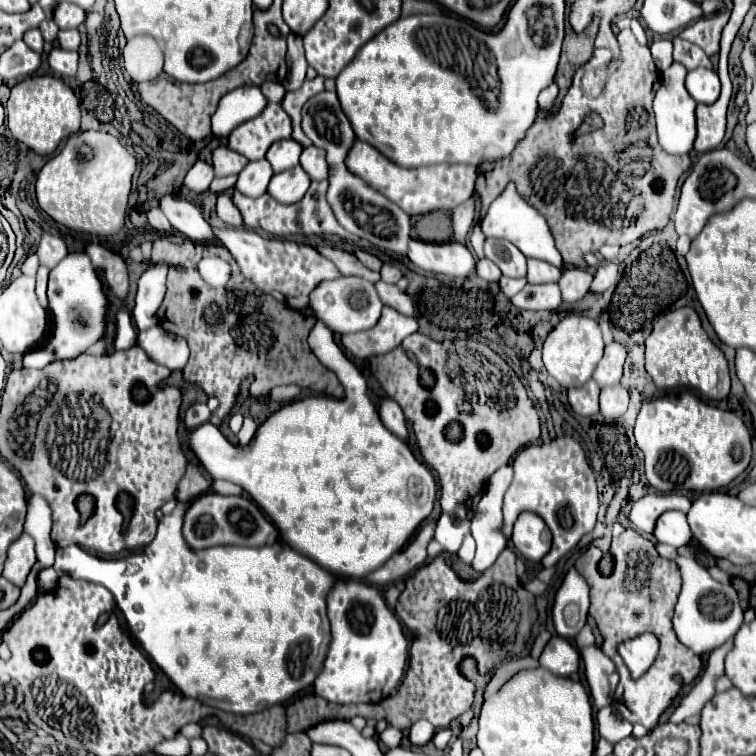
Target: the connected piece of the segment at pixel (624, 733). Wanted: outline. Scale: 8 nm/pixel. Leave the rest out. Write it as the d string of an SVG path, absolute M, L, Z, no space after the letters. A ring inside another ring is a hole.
M603 707L597 711L597 731L611 745L631 735L631 723L619 715L613 707Z

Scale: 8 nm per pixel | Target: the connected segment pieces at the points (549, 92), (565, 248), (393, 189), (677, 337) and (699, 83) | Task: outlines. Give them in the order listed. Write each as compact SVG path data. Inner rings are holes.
M553 83L553 85L549 85L547 89L543 89L541 93L539 93L539 105L543 107L543 109L551 109L553 107L553 101L555 101L555 97L557 97L557 85Z
M623 29L617 35L617 43L621 49L621 57L617 61L615 71L607 77L603 91L597 97L591 97L583 91L583 67L577 69L559 111L549 113L539 109L533 125L529 127L529 133L525 133L525 137L517 143L517 149L507 159L497 161L493 171L483 173L485 189L479 195L483 203L481 213L485 211L485 205L499 197L505 185L513 181L517 185L519 195L547 219L561 257L583 257L585 253L597 251L605 243L623 245L641 239L645 233L653 229L663 229L674 211L677 181L691 167L689 155L669 155L657 143L651 103L655 97L653 83L659 79L659 71L649 55L649 49L637 43L631 29ZM589 111L597 111L605 123L605 127L597 133L597 141L587 141L589 137L573 137L573 131L581 125L583 115ZM657 179L662 181L661 190L654 187Z
M355 141L345 163L351 173L359 175L363 181L367 181L373 189L381 191L389 201L399 205L409 215L423 215L423 213L437 211L437 209L449 211L461 205L465 199L473 195L475 179L477 179L477 167L473 165L441 163L441 165L415 167L415 169L399 167L365 141Z
M679 307L669 311L667 315L659 317L659 321L655 321L651 335L645 339L645 369L651 375L655 387L659 391L669 391L669 389L679 389L679 387L687 387L693 391L699 391L705 399L709 401L721 401L729 395L729 367L725 361L723 351L707 337L707 333L701 327L699 315L695 313L693 307Z
M693 69L687 73L687 91L697 103L715 103L719 97L719 77L713 69Z

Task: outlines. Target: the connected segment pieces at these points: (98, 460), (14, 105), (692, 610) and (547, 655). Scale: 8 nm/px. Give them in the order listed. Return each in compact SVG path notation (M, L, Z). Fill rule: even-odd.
M133 345L125 351L79 355L71 361L55 361L45 367L45 373L47 379L53 381L57 387L53 405L49 405L53 427L49 421L45 423L45 417L41 417L39 435L35 437L31 457L25 459L25 475L21 475L21 479L33 495L43 495L49 503L53 511L55 543L59 547L75 543L99 555L113 555L123 549L147 547L157 531L155 511L175 497L177 483L187 469L187 457L181 449L179 439L181 391L173 385L163 385L171 371L163 365L153 363L139 345ZM137 387L145 387L149 391L149 399L137 401L133 397L133 391ZM83 493L95 499L95 509L87 523L79 525L79 509L75 501Z
M35 75L19 81L7 101L7 125L11 135L39 155L51 155L63 139L79 131L79 99L59 77Z
M685 557L677 559L683 575L683 589L675 607L673 629L677 639L689 647L695 655L713 653L727 639L731 639L743 623L743 609L739 605L739 595L733 585L723 585L715 581L703 565L689 565Z
M559 635L549 639L549 645L545 645L539 657L541 667L563 677L575 675L579 671L579 661L581 661L579 649L569 639L563 639Z

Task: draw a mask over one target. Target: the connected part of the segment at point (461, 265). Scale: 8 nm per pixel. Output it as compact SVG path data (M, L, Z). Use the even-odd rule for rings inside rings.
M411 239L407 257L425 271L449 275L453 279L467 277L475 269L475 257L465 245L457 241L425 243Z

